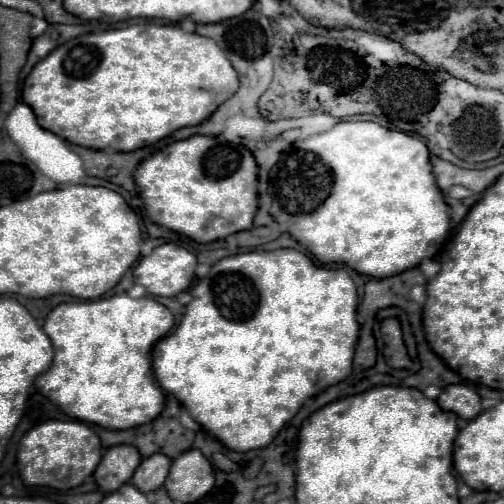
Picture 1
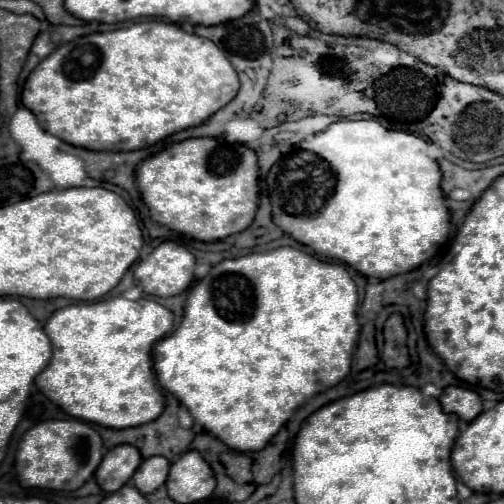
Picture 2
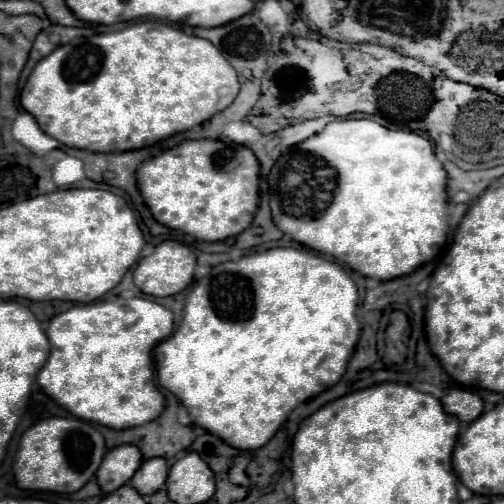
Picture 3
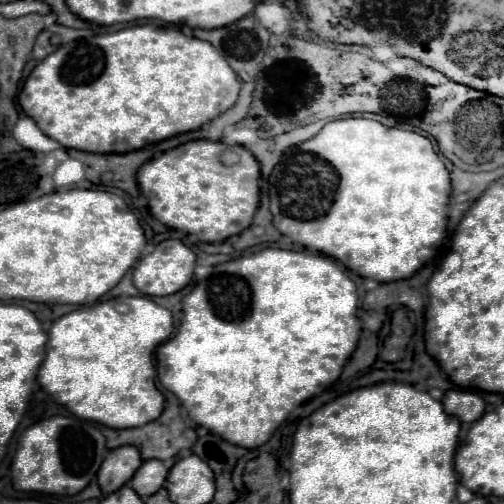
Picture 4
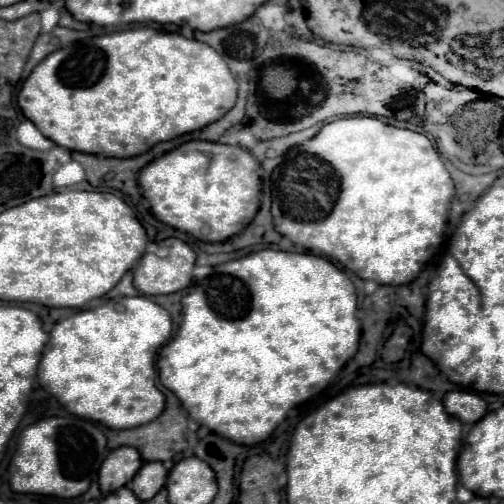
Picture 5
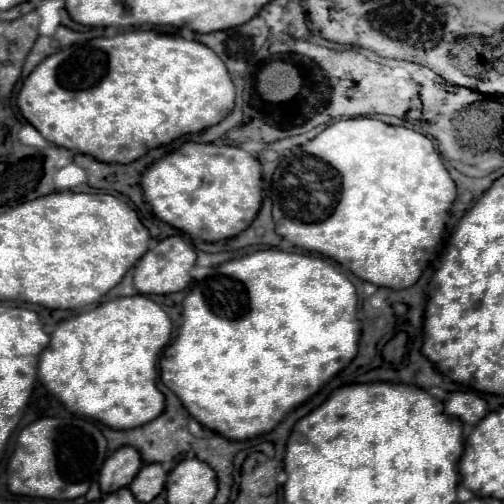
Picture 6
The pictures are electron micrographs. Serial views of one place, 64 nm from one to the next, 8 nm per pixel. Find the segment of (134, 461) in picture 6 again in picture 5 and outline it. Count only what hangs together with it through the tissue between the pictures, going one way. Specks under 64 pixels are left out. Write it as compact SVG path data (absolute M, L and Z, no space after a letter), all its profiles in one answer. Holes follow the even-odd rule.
M120 446L110 452L110 456L104 460L100 468L100 490L102 494L116 492L116 488L126 486L132 476L140 470L142 458L136 448L132 446Z

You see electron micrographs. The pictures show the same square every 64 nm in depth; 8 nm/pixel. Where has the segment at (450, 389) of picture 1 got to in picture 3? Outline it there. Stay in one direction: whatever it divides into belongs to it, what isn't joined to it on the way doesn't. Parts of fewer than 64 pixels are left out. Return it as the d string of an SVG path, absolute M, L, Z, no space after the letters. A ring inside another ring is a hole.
M450 388L442 396L442 406L448 414L456 416L458 420L474 422L484 410L484 400L476 392L464 388Z

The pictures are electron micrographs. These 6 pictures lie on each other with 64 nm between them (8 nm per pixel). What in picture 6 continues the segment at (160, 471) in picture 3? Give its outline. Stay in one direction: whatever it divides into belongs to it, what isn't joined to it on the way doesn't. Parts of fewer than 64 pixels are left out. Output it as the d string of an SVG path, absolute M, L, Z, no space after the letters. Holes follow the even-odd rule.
M146 464L128 486L138 502L152 502L166 484L166 472L160 464Z

